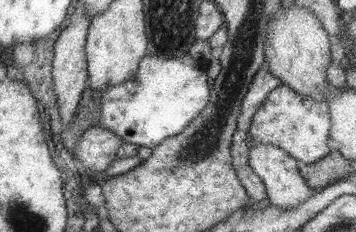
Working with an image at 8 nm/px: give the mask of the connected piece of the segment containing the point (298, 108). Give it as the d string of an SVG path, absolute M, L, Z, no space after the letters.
M280 84L268 93L253 116L249 128L249 141L272 144L289 153L300 163L310 164L324 158L330 152L328 141L331 139L331 126L329 102L314 100L295 92L287 85Z

